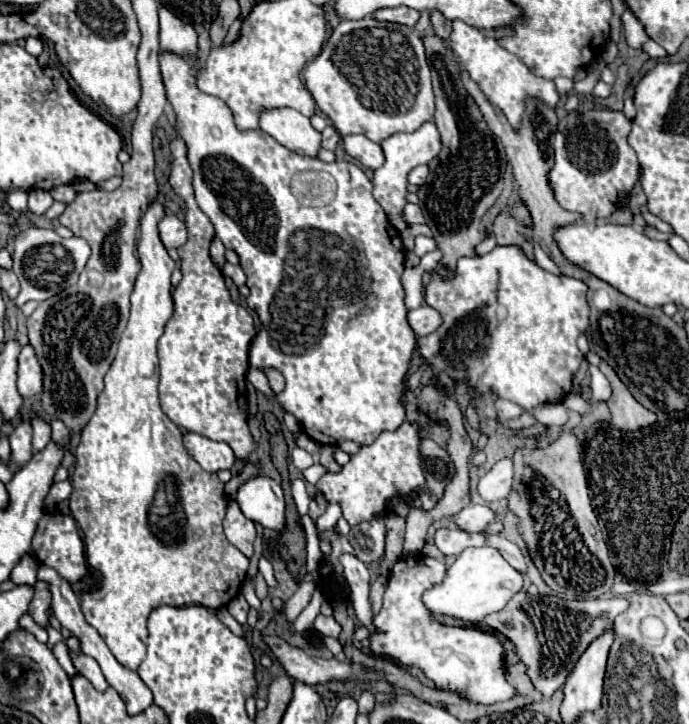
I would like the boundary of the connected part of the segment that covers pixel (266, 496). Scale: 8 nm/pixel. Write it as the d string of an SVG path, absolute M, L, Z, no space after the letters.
M258 475L238 489L236 501L242 513L262 527L282 533L286 527L286 501L282 487L270 477Z

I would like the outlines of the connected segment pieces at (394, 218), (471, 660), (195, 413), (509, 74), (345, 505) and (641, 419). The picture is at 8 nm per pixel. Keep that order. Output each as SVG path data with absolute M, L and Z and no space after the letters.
M428 121L424 123L418 131L414 131L412 135L392 135L388 137L386 141L382 141L382 151L384 151L384 157L386 157L386 163L374 171L374 199L382 205L382 209L386 211L390 223L402 231L406 227L406 223L402 221L400 217L400 211L402 207L406 205L406 175L410 173L410 169L414 169L416 165L422 165L422 163L428 163L430 159L434 159L438 153L440 153L440 133L436 131L436 123L434 121Z
M408 555L394 565L386 585L384 605L374 619L376 631L368 637L370 653L388 657L402 667L416 667L430 681L434 681L436 689L460 695L470 703L494 705L508 701L516 689L506 681L504 645L498 637L476 627L452 627L434 621L432 611L424 607L424 591L428 591L428 587L436 587L436 583L442 583L444 575L446 565L426 555Z
M174 139L172 155L170 183L186 201L188 241L178 249L182 281L172 291L174 315L158 341L160 405L178 427L214 441L224 441L238 459L246 459L256 449L246 421L248 347L256 329L248 311L230 299L222 271L210 259L208 247L214 237L214 227L194 201L192 169L182 139Z
M454 21L452 27L454 27L454 31L450 35L450 49L458 55L460 63L470 73L470 77L480 85L480 89L486 93L490 103L500 107L514 127L518 127L526 99L540 97L550 107L554 107L560 101L554 81L532 75L532 71L528 71L528 67L524 67L524 63L520 63L520 59L516 59L516 55L512 55L510 51L500 47L498 39L484 35L476 27L470 27L462 21Z
M402 423L396 431L384 431L372 445L360 447L356 455L350 455L350 461L342 465L338 473L322 475L314 487L328 503L338 503L342 507L342 517L350 527L376 519L376 515L388 515L392 513L392 501L428 493L420 459L420 439L420 429L410 423Z
M602 361L600 371L606 375L606 379L612 385L612 397L608 399L608 409L610 409L610 423L618 431L638 431L640 427L650 427L656 423L656 415L642 407L626 389L626 385L618 379L618 375Z

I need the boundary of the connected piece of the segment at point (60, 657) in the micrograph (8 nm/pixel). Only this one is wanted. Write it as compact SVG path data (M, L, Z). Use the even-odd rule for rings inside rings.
M63 641L58 642L58 644L54 646L53 652L58 662L60 663L62 668L66 671L69 677L78 675L78 672L76 671L75 667L72 665L68 647Z

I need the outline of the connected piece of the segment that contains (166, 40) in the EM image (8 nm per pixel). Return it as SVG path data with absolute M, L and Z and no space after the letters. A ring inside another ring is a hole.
M158 7L160 19L160 49L178 55L188 55L196 51L196 31L192 25L176 17L168 7Z

